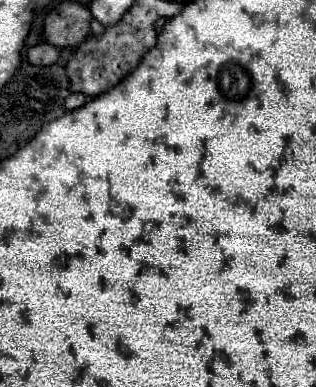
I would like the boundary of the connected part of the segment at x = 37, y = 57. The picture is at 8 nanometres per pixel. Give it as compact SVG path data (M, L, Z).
M38 44L34 48L28 50L28 60L30 64L42 64L42 66L48 66L48 64L54 64L58 62L60 58L60 48L56 48L54 44Z

